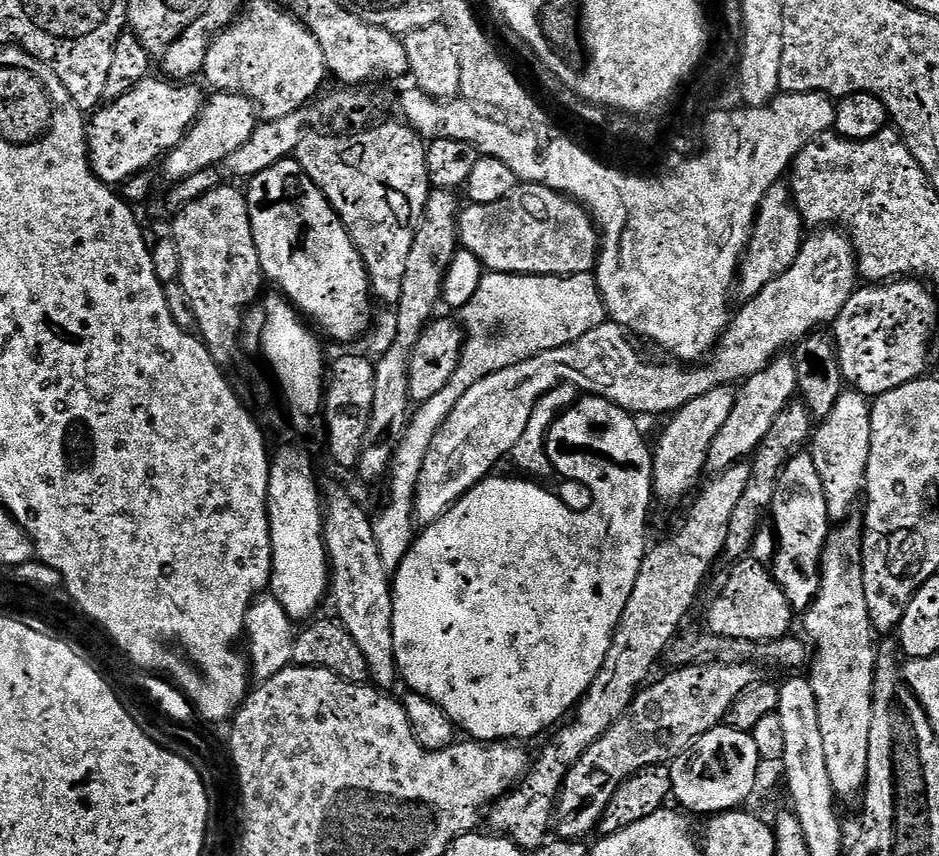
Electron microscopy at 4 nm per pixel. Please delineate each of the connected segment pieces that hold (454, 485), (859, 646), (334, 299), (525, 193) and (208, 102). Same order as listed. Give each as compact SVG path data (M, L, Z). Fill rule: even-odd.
M828 226L809 235L800 248L798 258L794 258L790 270L786 270L778 278L774 278L774 282L770 282L770 286L763 288L755 298L743 305L744 309L737 316L735 313L729 319L728 327L724 329L720 343L716 345L710 359L699 366L689 366L684 362L651 364L650 361L644 360L643 354L636 349L635 342L637 343L637 341L633 339L628 329L623 328L620 324L605 322L594 330L582 334L582 338L578 338L566 346L539 352L514 366L506 366L502 370L474 382L474 386L470 386L470 390L466 390L466 394L462 394L462 398L458 398L454 410L450 410L446 422L435 432L430 446L427 447L426 458L423 459L413 500L415 523L427 526L437 521L458 503L479 480L488 479L490 473L495 469L492 467L503 456L504 459L511 457L518 438L525 433L526 424L530 421L530 414L533 413L535 404L543 395L554 390L559 384L573 384L581 393L600 396L640 418L643 416L663 416L664 418L676 413L692 399L706 394L707 391L724 385L735 385L735 380L737 382L748 380L763 368L767 368L785 350L799 344L805 336L810 336L813 332L823 329L825 327L823 324L831 325L838 318L842 306L846 306L846 302L852 297L857 287L856 250L843 231Z
M849 515L829 531L820 559L820 589L802 620L814 649L810 656L810 681L818 702L830 782L841 801L851 796L859 797L868 783L872 695L878 655L872 641L874 629L868 616L864 589L863 515Z
M289 158L270 166L270 170L262 170L262 174L252 177L246 188L246 195L254 242L260 255L261 272L271 283L273 280L281 288L277 289L317 329L324 328L325 337L333 336L336 340L358 339L372 320L372 304L368 301L368 271L339 214L329 206L319 186L308 177L303 163L299 159Z
M521 183L511 196L507 196L507 198L498 202L490 202L489 204L469 203L458 217L458 240L463 251L473 252L488 272L512 272L516 276L583 276L591 273L596 268L596 259L600 255L600 237L597 221L590 215L587 207L577 203L569 196L546 187L546 185L533 183Z
M213 91L211 95L205 99L200 117L193 122L182 142L178 142L178 146L163 157L165 181L181 180L190 174L198 174L198 170L223 165L228 156L234 154L238 146L243 146L250 134L254 134L258 109L248 97L237 92Z

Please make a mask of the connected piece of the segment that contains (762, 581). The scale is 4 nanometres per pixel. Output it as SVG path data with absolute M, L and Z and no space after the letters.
M752 558L737 563L733 568L736 569L729 574L724 589L708 608L707 631L727 640L751 640L755 645L789 635L793 631L794 613L775 575L755 564Z

